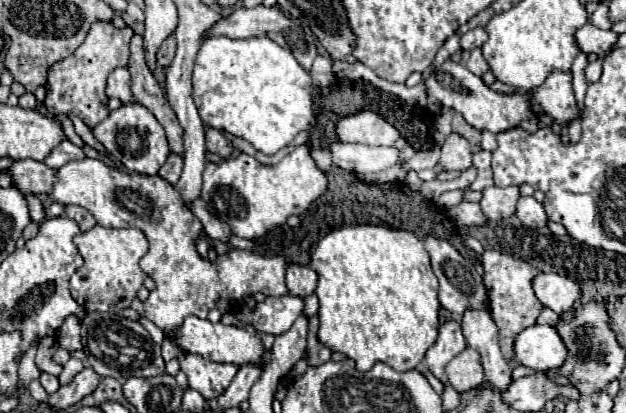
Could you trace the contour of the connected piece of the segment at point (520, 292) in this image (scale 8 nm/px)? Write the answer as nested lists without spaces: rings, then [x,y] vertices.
[[[485,250],[481,256],[481,264],[483,264],[483,282],[487,286],[487,294],[489,294],[489,310],[491,310],[491,318],[495,320],[497,328],[499,328],[499,340],[501,340],[501,350],[505,354],[505,358],[511,362],[511,366],[515,368],[513,362],[513,340],[515,336],[525,330],[527,326],[533,326],[539,312],[541,312],[541,302],[535,298],[533,288],[531,288],[531,280],[537,276],[537,270],[523,262],[517,260],[513,256],[501,254],[497,250]]]

